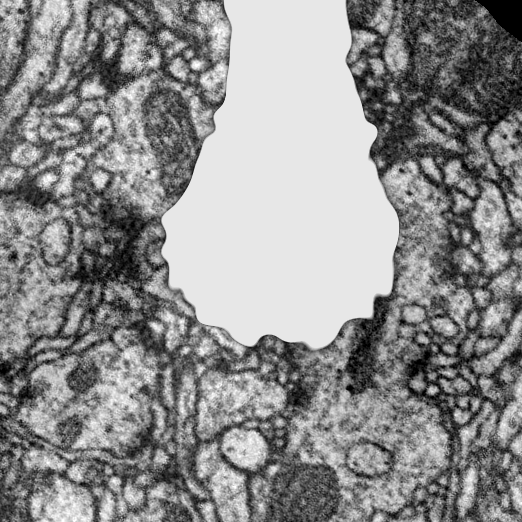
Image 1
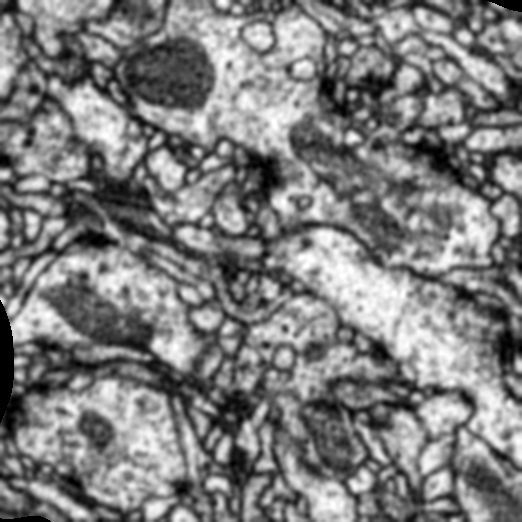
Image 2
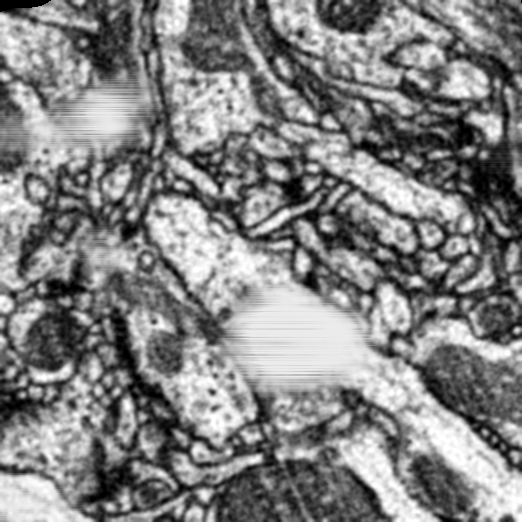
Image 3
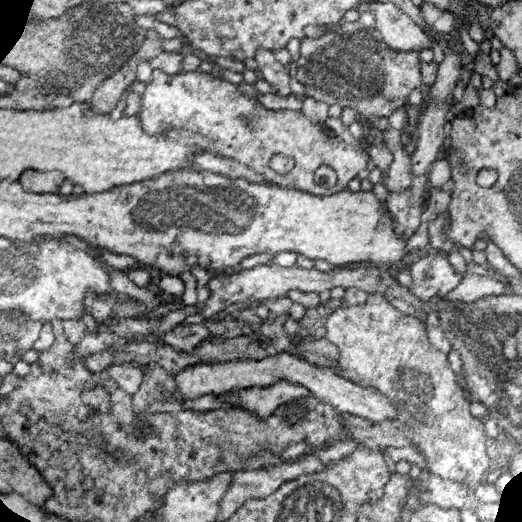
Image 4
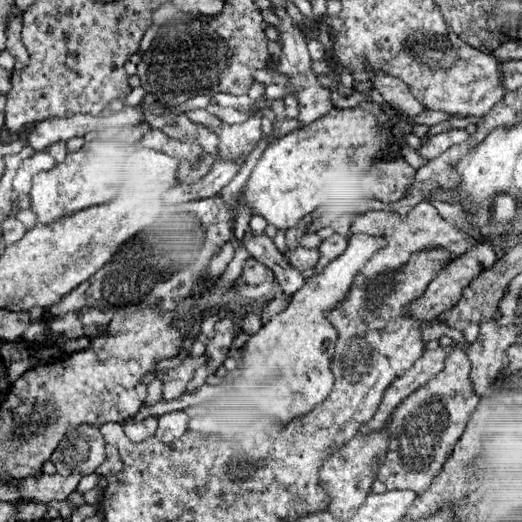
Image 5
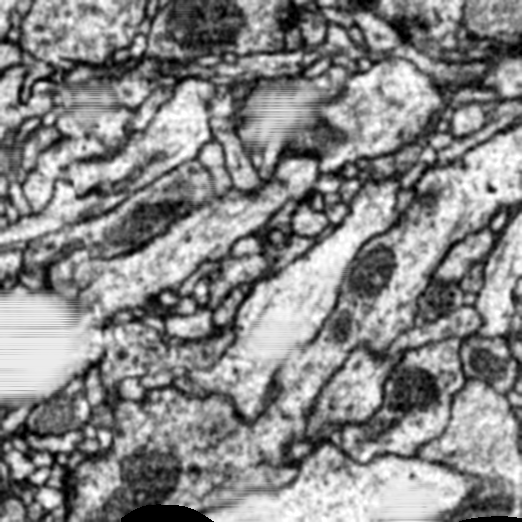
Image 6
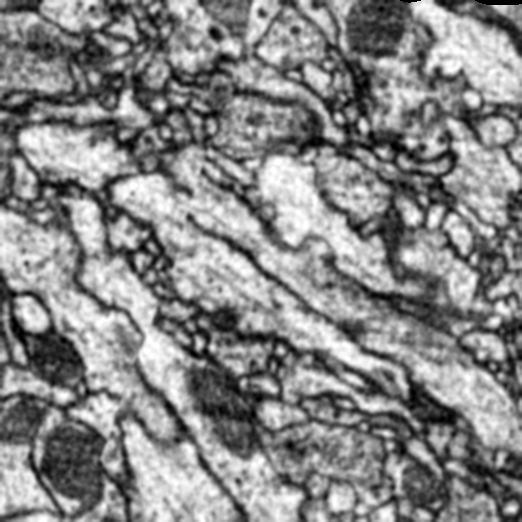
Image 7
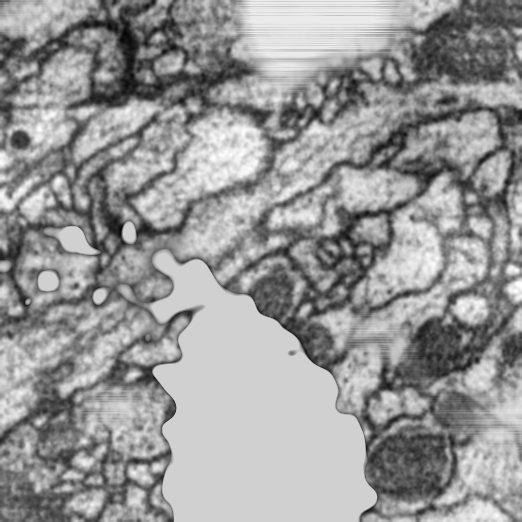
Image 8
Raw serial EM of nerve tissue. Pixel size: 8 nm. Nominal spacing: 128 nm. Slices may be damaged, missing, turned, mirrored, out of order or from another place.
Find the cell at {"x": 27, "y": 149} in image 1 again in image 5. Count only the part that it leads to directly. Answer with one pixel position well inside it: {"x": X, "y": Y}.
{"x": 429, "y": 365}

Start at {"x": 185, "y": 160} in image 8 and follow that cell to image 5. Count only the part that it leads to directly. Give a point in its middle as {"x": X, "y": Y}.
{"x": 51, "y": 260}

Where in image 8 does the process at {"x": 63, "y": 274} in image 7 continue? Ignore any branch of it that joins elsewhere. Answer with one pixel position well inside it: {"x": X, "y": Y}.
{"x": 469, "y": 258}

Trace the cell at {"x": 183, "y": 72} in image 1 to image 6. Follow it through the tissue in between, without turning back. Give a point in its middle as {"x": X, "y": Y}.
{"x": 286, "y": 310}

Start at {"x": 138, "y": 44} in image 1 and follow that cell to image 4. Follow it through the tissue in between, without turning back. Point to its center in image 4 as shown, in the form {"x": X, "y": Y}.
{"x": 203, "y": 378}

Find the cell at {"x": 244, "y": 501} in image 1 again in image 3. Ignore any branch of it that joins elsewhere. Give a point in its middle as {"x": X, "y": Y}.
{"x": 48, "y": 55}

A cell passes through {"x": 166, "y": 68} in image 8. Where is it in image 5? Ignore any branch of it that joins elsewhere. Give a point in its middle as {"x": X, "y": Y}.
{"x": 194, "y": 0}

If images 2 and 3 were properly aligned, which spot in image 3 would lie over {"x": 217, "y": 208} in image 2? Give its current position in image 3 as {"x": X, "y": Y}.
{"x": 142, "y": 162}

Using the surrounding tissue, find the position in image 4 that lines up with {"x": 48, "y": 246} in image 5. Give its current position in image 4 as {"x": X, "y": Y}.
{"x": 118, "y": 138}

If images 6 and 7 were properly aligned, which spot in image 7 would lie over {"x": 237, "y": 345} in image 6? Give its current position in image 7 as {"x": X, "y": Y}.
{"x": 249, "y": 442}

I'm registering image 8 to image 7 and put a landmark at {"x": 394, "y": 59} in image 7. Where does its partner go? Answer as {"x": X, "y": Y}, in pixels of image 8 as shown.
{"x": 110, "y": 21}

